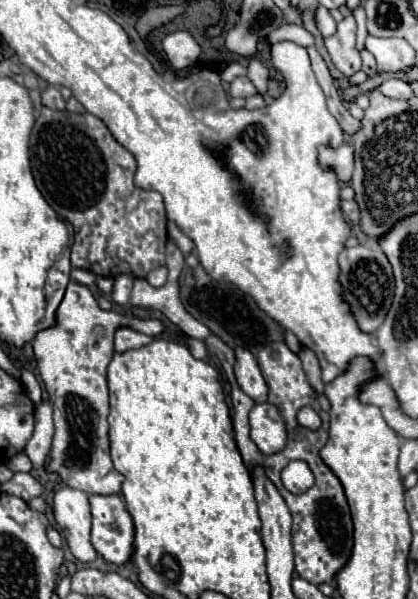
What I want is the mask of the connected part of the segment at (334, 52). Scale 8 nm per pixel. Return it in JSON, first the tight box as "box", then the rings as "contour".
{"box":[326,16,362,78],"contour":[[[346,16],[342,22],[338,22],[338,30],[334,36],[326,38],[326,48],[330,52],[330,58],[334,66],[350,78],[362,68],[360,52],[356,50],[356,22],[352,16]]]}

